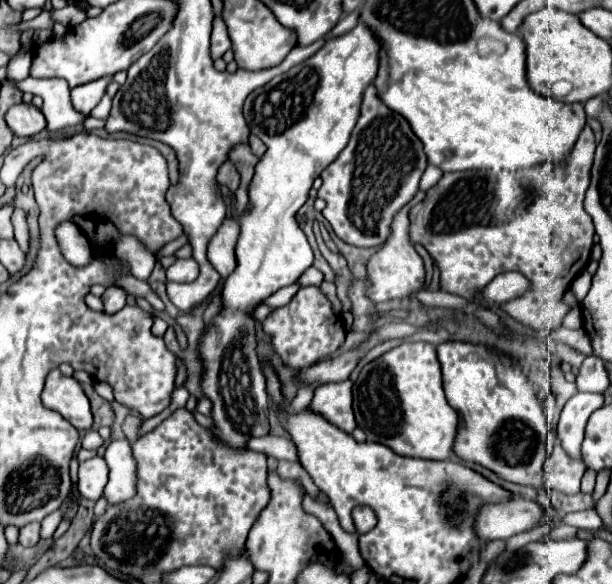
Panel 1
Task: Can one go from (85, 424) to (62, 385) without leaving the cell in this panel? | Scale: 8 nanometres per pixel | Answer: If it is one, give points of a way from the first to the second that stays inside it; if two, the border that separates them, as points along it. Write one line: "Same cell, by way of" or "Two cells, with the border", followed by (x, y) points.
Same cell, by way of (86, 421)

